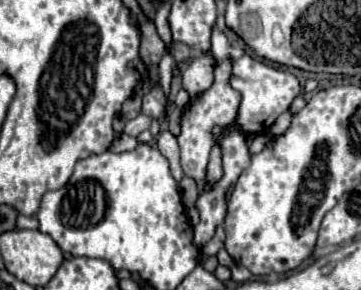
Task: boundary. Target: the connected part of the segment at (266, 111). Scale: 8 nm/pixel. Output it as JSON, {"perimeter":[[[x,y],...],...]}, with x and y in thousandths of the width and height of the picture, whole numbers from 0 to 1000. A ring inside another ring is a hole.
{"perimeter":[[[687,186],[670,193],[665,207],[648,207],[648,248],[643,248],[637,290],[659,317],[670,317],[670,352],[665,352],[654,421],[670,434],[676,455],[687,455],[698,469],[742,455],[753,441],[753,428],[765,421],[765,407],[781,386],[792,386],[803,372],[809,345],[837,317],[837,297],[825,283],[820,255],[809,255],[803,241],[787,241],[787,234],[748,228]]]}

